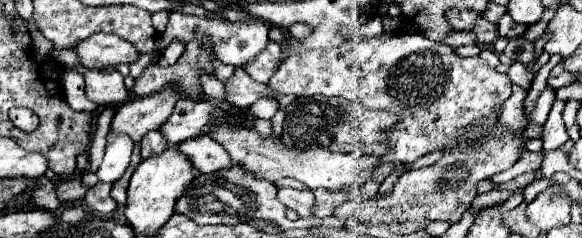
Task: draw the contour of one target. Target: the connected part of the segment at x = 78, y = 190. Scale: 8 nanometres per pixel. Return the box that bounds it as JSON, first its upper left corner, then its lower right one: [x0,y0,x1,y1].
[57,179,89,201]

